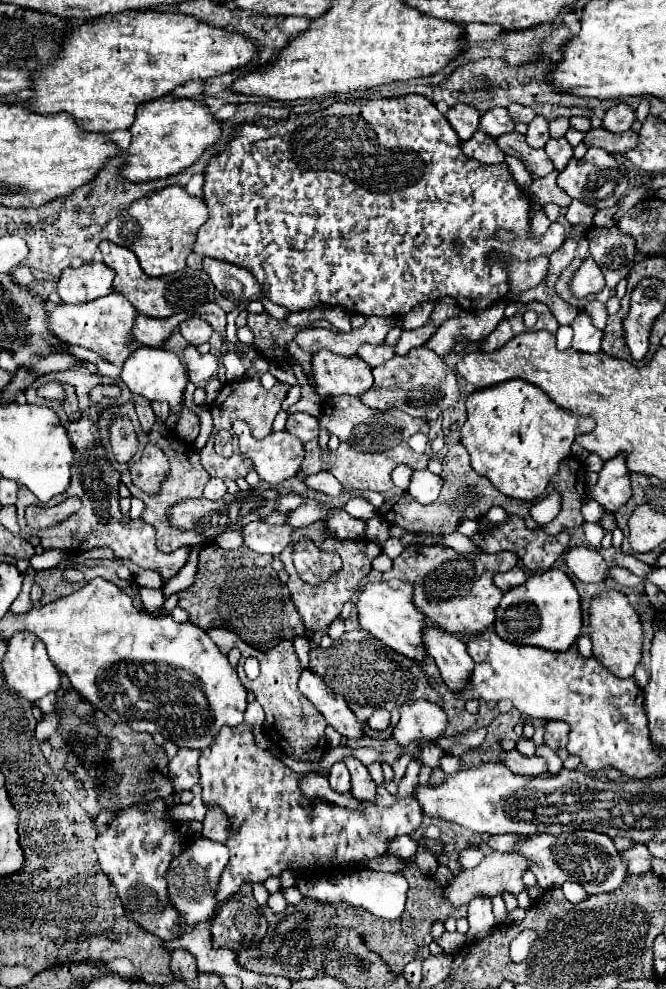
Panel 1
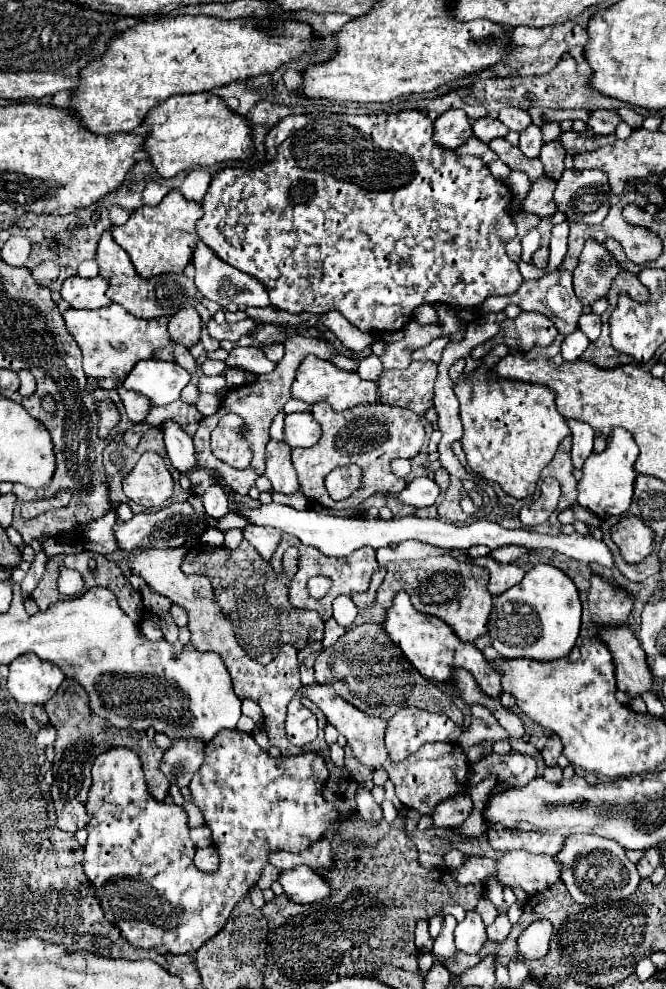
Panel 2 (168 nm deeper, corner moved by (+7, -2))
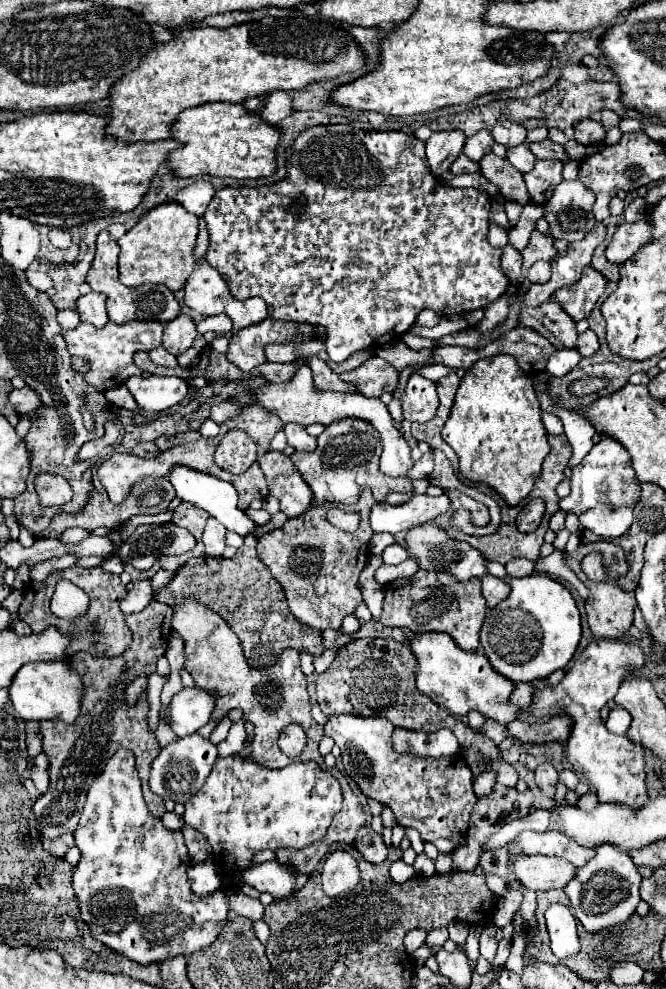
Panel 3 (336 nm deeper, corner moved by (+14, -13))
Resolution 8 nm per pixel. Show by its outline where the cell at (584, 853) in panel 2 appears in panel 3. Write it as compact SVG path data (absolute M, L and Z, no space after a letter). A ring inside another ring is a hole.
M600 846L592 862L584 868L578 868L574 880L564 888L578 922L584 926L586 932L602 932L608 928L616 928L624 924L636 910L640 902L640 882L642 876L638 874L638 866L626 852L618 852L614 846Z

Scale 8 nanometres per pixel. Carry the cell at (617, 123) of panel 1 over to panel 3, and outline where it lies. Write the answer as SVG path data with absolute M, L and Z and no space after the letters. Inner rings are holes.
M580 120L578 126L574 126L574 140L584 144L584 146L590 146L590 144L598 144L602 138L604 138L604 126L600 122L594 122L594 120Z

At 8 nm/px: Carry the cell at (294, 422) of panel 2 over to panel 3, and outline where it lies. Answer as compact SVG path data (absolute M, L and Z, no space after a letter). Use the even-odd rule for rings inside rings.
M290 422L290 424L284 426L284 432L286 432L286 438L288 438L288 444L294 446L296 450L308 450L310 452L310 450L316 448L316 438L310 436L302 424Z

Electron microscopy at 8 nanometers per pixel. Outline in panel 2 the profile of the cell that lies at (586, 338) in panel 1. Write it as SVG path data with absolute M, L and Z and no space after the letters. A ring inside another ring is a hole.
M575 329L571 335L567 335L561 343L561 355L565 361L577 361L581 353L587 349L589 339L581 329Z

